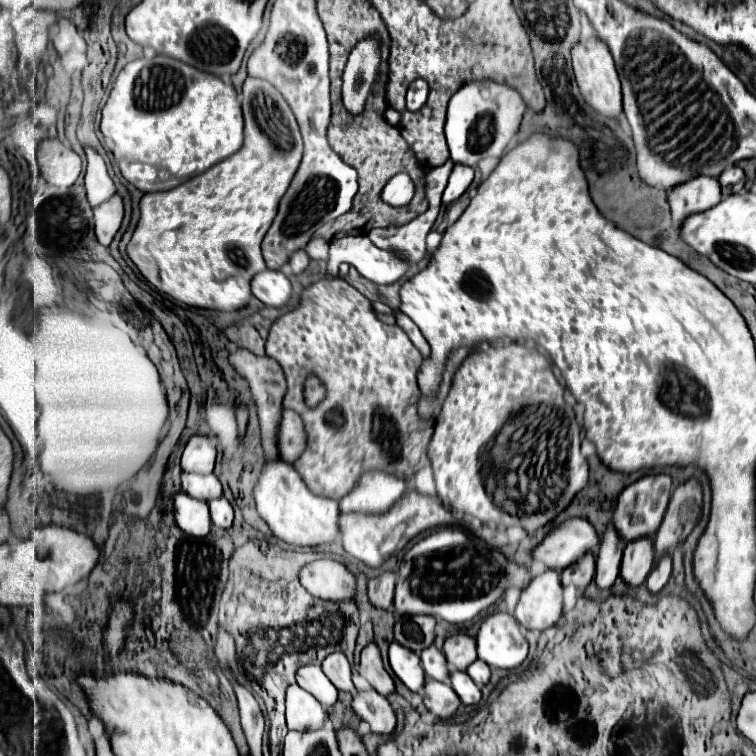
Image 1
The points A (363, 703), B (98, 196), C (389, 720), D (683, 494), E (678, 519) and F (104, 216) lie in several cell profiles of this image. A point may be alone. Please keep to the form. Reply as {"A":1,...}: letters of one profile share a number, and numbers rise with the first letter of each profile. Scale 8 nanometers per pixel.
{"A":1,"B":2,"C":1,"D":3,"E":3,"F":4}

